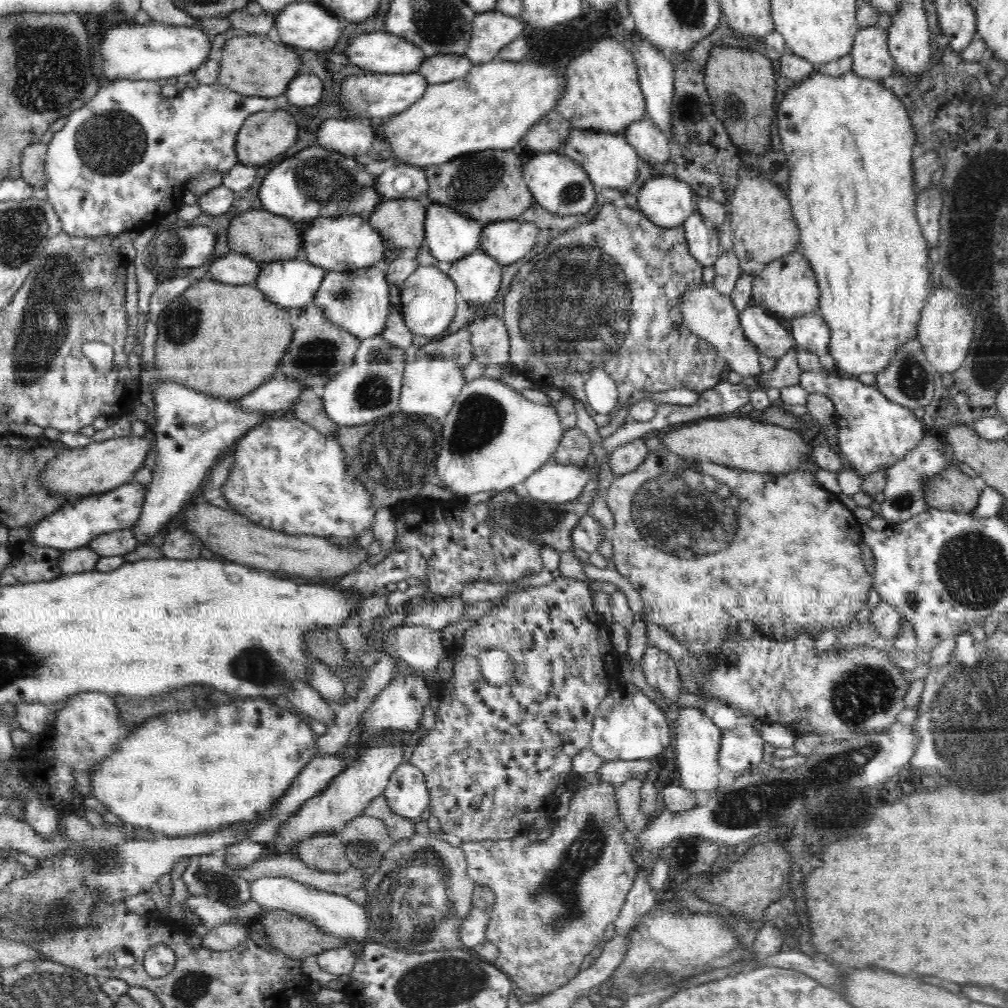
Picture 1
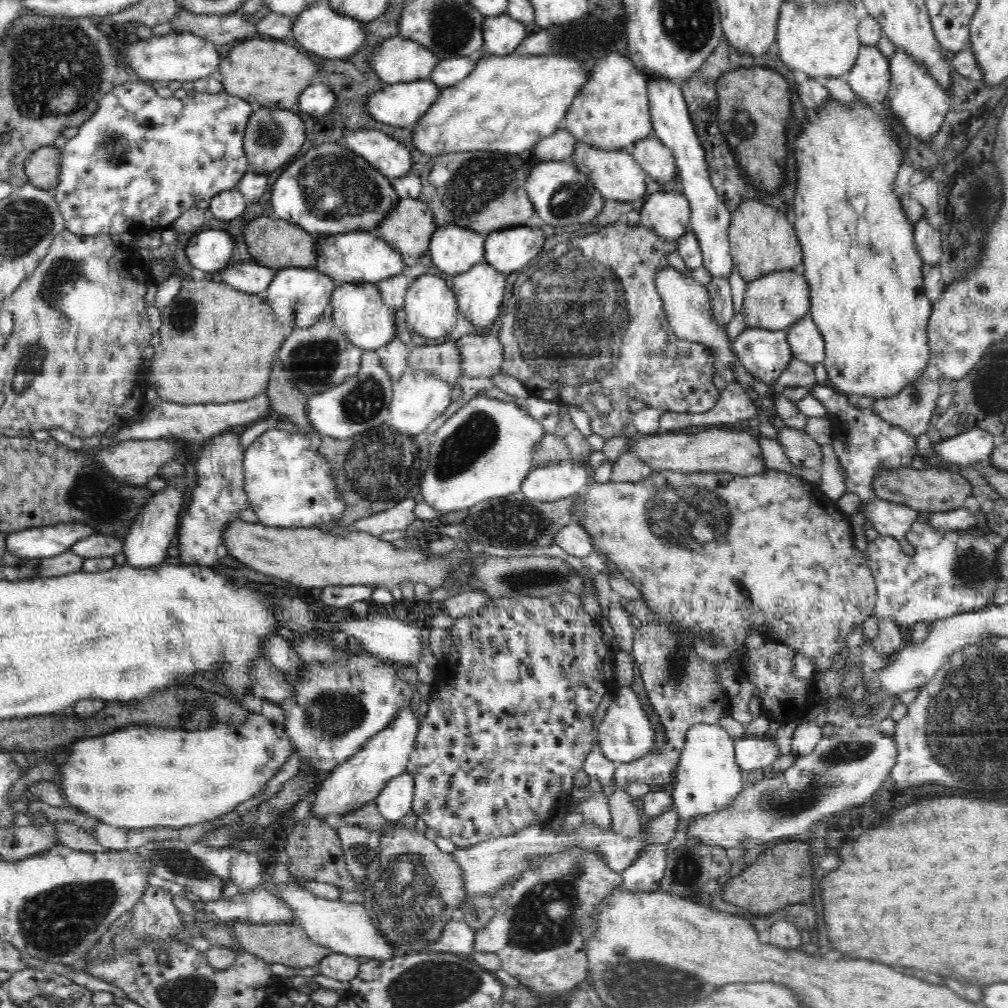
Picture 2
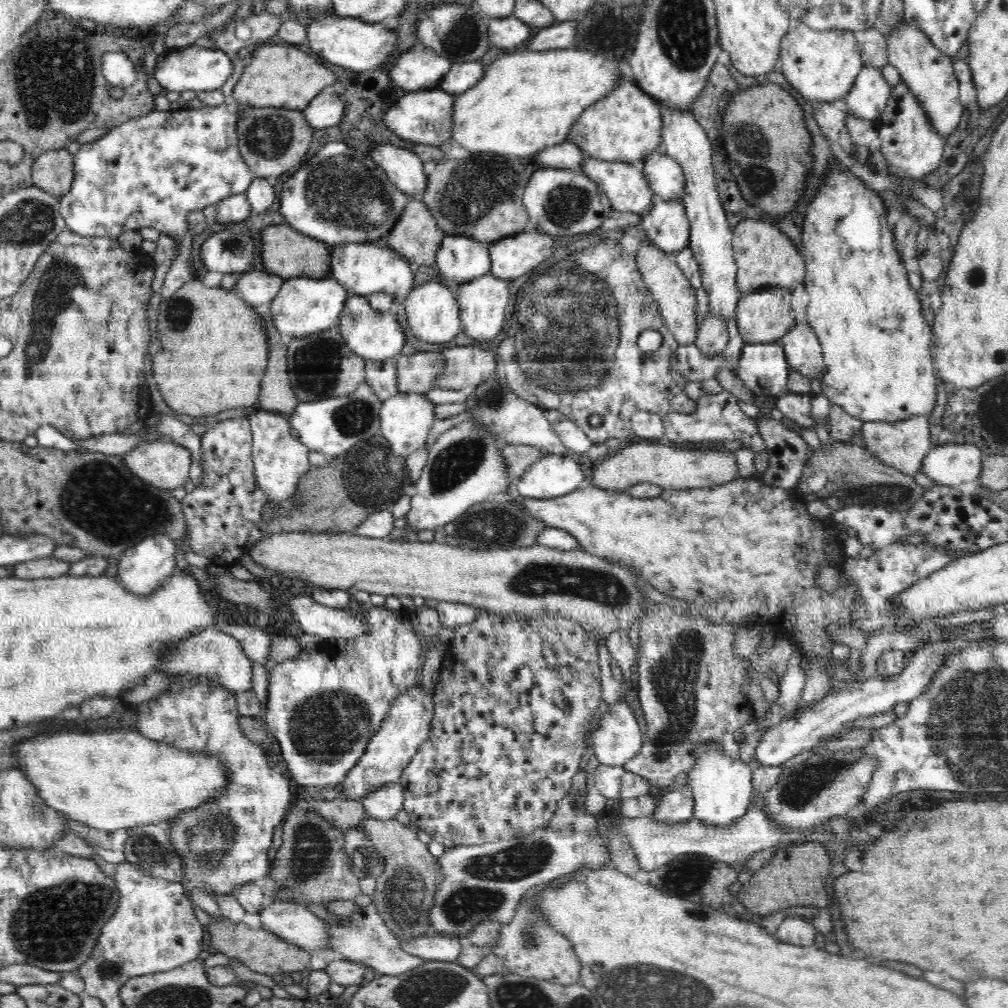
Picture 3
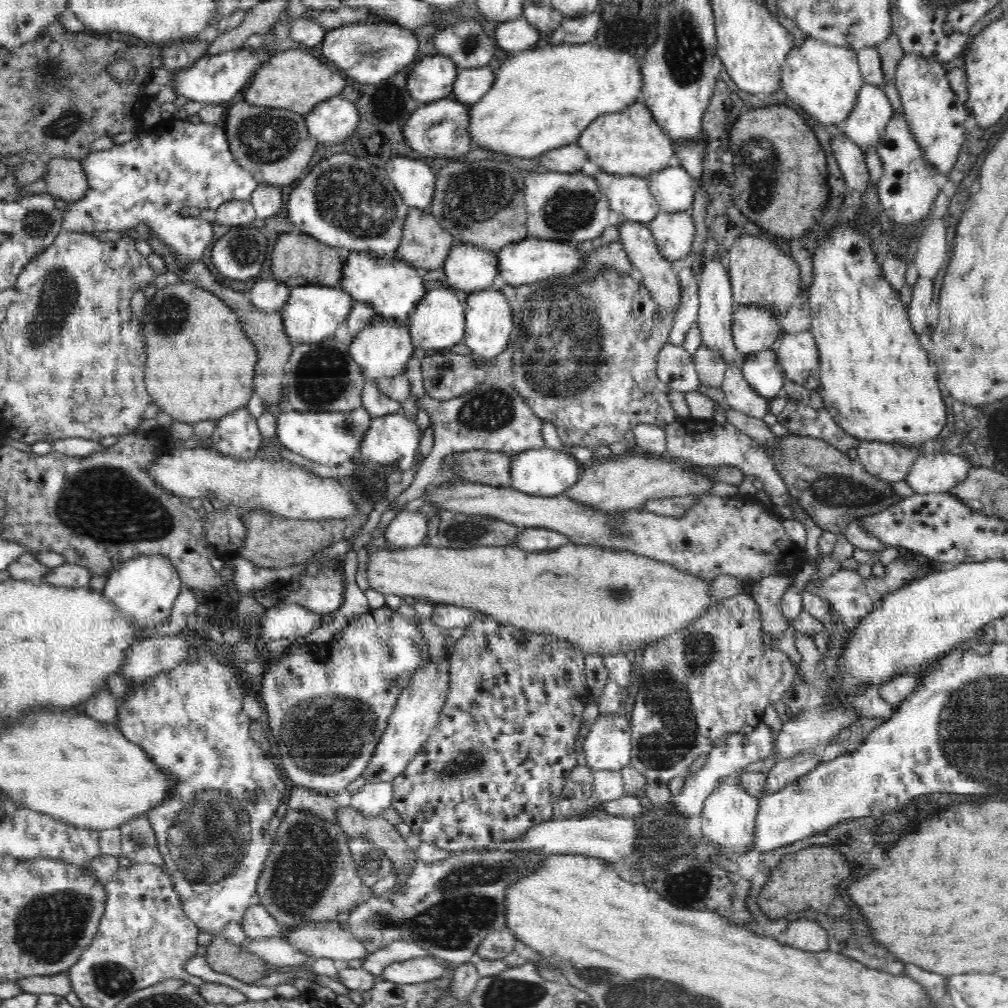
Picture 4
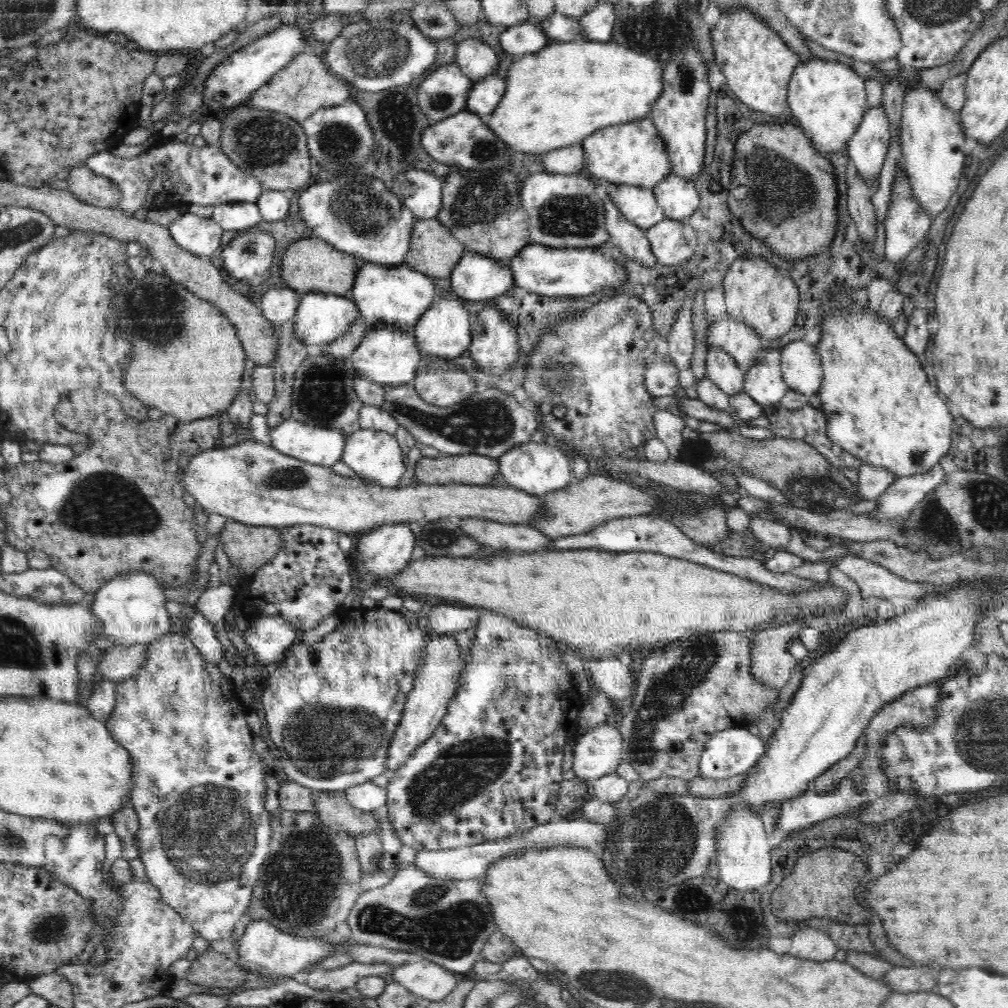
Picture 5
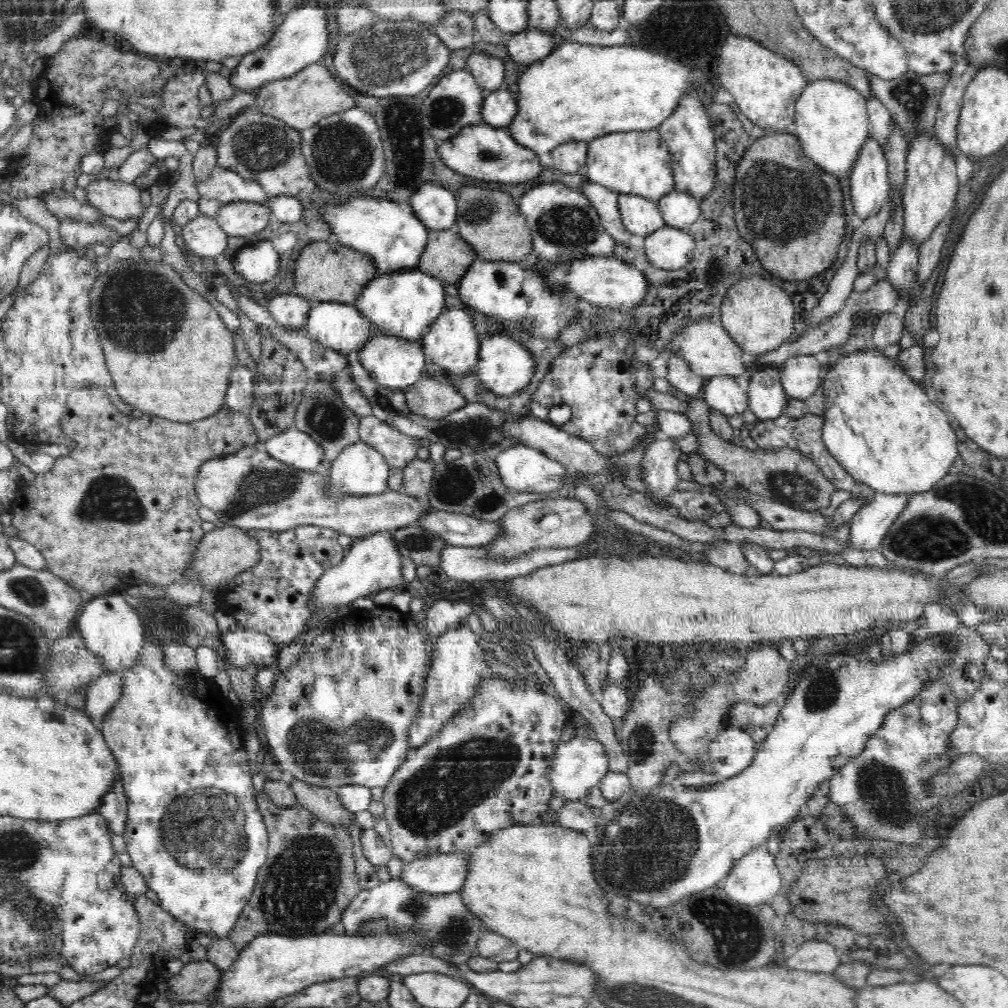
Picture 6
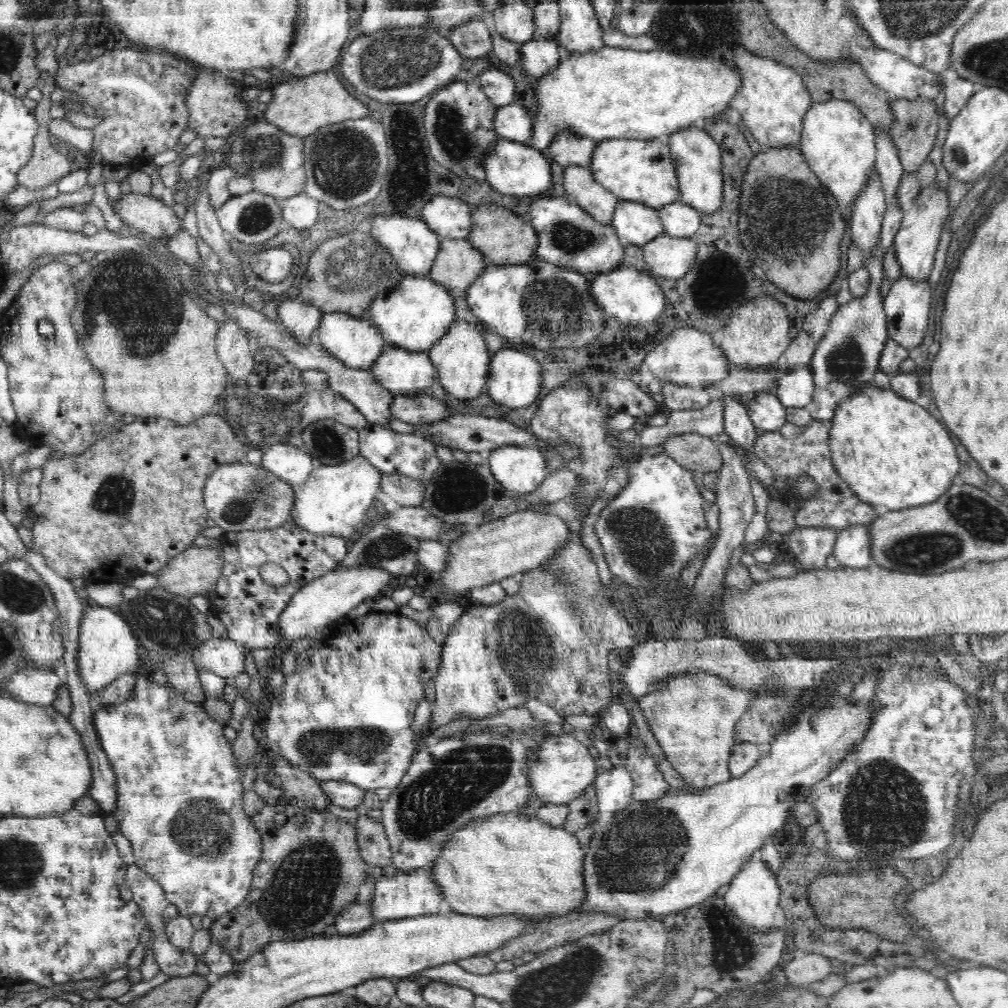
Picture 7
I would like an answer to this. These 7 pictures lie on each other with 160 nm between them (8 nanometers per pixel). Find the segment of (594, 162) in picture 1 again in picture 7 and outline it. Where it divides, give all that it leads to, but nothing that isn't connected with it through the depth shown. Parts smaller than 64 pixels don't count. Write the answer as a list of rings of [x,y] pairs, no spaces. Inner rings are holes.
[[[622,201],[616,205],[611,228],[623,243],[644,246],[665,232],[658,209],[640,202]]]

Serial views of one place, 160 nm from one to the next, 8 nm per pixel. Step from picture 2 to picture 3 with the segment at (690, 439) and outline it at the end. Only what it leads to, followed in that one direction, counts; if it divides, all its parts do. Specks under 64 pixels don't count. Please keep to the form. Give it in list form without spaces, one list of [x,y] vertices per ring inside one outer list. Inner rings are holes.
[[[643,441],[642,444],[634,444],[633,442],[631,443],[625,443],[622,448],[620,448],[617,452],[610,453],[606,458],[603,458],[601,460],[601,463],[598,464],[598,466],[595,468],[595,470],[592,472],[592,480],[591,484],[586,484],[586,485],[591,485],[591,486],[596,486],[596,487],[604,487],[605,490],[614,490],[614,491],[626,491],[630,486],[634,486],[634,484],[638,484],[638,482],[649,482],[650,484],[657,484],[658,486],[661,486],[663,488],[666,487],[706,487],[710,485],[716,485],[718,483],[726,483],[730,482],[731,480],[736,479],[736,460],[734,460],[734,454],[728,454],[728,450],[682,450],[682,448],[672,448],[672,444],[670,446],[662,446],[662,444],[646,444],[646,441]]]

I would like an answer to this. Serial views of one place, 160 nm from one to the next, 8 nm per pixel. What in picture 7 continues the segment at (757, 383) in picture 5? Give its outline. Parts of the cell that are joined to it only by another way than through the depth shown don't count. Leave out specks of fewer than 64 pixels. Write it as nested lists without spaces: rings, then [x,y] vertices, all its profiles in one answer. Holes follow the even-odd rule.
[[[760,391],[745,399],[753,425],[764,432],[780,430],[786,420],[787,408],[774,392]]]

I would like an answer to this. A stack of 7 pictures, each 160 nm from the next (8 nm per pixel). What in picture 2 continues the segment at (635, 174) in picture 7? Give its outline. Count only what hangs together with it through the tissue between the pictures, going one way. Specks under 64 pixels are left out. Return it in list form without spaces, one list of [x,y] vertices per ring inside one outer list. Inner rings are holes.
[[[608,54],[598,62],[592,78],[588,74],[586,84],[580,88],[567,111],[563,126],[579,142],[610,151],[615,148],[630,150],[653,134],[647,80],[648,76],[638,71],[622,54]]]

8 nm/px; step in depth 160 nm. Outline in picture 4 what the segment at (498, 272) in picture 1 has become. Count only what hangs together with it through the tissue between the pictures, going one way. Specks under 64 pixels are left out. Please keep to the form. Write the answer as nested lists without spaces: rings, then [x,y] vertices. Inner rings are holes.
[[[498,288],[472,291],[466,301],[464,342],[478,358],[496,358],[508,346],[512,332],[512,309]]]

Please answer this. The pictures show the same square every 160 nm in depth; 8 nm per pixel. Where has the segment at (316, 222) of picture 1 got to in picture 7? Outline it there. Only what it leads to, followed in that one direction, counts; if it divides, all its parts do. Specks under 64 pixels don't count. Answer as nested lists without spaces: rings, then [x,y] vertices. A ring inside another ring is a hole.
[[[404,275],[394,290],[379,295],[368,308],[370,318],[382,335],[385,346],[394,346],[414,352],[429,351],[452,326],[457,318],[454,297],[446,287],[429,276]]]

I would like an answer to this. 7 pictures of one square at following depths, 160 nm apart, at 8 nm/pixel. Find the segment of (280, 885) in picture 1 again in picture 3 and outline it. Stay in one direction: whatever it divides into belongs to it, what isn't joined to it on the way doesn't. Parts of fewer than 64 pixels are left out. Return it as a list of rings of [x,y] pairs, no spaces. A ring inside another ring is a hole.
[[[370,903],[366,908],[360,908],[356,914],[348,916],[350,922],[340,924],[330,924],[330,932],[332,932],[332,952],[340,952],[344,954],[346,959],[373,968],[376,974],[398,975],[411,970],[412,967],[419,966],[424,962],[423,958],[408,954],[401,949],[398,937],[388,929],[384,919],[378,913],[378,909],[374,903]]]

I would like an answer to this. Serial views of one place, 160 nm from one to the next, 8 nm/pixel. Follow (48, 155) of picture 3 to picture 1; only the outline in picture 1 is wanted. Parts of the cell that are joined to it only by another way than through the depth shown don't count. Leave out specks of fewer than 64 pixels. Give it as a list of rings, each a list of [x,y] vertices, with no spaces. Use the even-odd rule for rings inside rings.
[[[32,143],[25,148],[20,158],[21,177],[41,194],[46,186],[46,154],[46,144]]]

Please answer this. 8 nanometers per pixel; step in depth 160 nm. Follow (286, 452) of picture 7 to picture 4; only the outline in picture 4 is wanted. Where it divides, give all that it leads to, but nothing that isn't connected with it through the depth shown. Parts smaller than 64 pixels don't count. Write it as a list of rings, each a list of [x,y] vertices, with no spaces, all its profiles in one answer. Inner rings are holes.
[[[364,405],[348,411],[289,410],[276,415],[277,438],[292,452],[324,466],[344,463],[356,454],[368,433],[372,415]]]

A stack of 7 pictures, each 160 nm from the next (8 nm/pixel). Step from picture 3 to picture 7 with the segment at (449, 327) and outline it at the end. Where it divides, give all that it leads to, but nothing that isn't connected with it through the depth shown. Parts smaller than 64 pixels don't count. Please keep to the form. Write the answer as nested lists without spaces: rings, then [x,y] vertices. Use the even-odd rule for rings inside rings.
[[[457,319],[450,330],[432,346],[429,357],[437,373],[437,381],[443,389],[461,401],[474,400],[486,391],[490,375],[491,353],[476,325]]]

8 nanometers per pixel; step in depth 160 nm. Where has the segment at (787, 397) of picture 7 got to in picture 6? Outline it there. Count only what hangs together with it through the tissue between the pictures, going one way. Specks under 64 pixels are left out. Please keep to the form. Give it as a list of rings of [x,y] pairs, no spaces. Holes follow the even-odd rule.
[[[798,355],[788,359],[781,370],[781,383],[788,397],[806,400],[821,385],[820,356]]]

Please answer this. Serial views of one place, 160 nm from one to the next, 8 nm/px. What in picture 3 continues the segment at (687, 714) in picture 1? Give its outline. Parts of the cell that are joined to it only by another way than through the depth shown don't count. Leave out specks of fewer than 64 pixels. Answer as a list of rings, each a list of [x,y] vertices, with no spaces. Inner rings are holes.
[[[712,740],[703,741],[695,748],[697,753],[687,774],[689,781],[685,786],[691,790],[692,818],[710,826],[728,826],[747,813],[752,798],[753,769],[740,757],[730,755],[724,747],[724,751],[718,751],[715,747],[706,749],[705,746],[709,744],[712,744]]]

